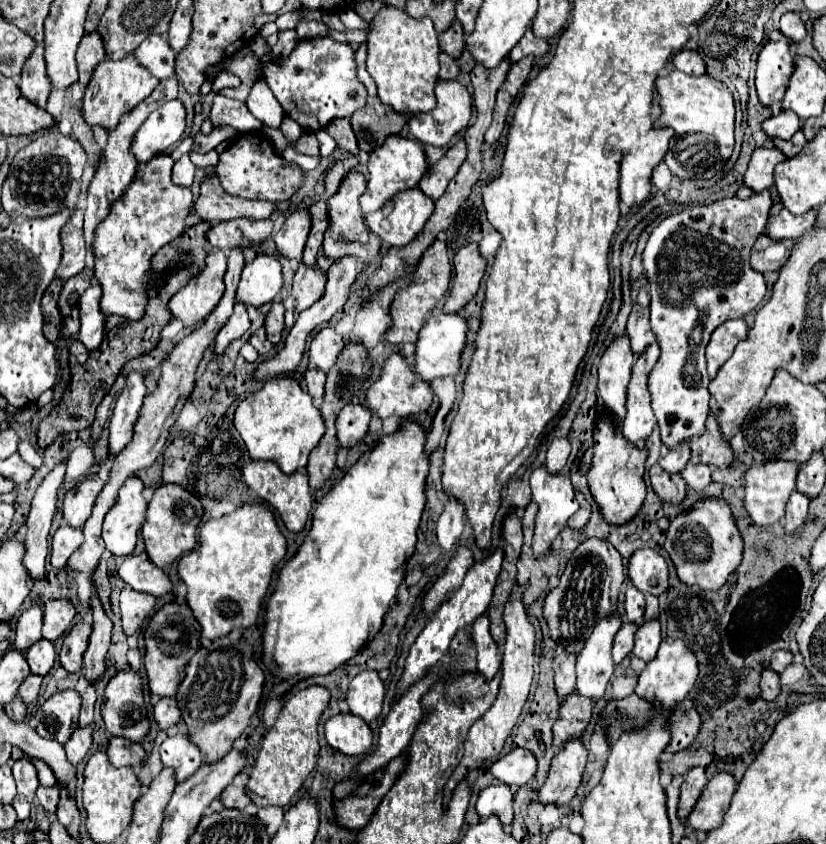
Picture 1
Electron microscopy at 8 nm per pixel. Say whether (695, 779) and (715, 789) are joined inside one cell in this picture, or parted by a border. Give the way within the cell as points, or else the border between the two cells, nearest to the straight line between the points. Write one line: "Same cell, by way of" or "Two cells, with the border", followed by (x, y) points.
Two cells, with the border (684, 823), (688, 819), (690, 812), (694, 809), (709, 779)

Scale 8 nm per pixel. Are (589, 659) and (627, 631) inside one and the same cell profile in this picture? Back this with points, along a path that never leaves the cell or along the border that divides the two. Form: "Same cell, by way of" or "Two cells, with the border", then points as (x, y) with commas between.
Two cells, with the border (616, 668), (611, 655), (611, 651), (613, 648), (614, 636), (618, 633), (618, 630), (620, 630), (621, 625), (623, 623)

